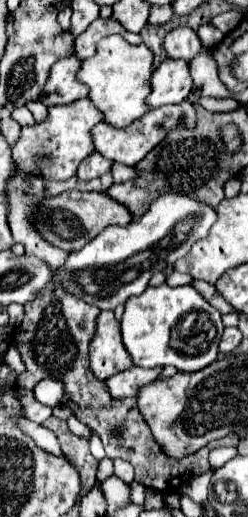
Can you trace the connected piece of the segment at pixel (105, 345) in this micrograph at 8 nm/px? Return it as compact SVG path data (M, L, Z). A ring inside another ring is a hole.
M112 310L100 312L96 318L96 334L90 340L90 360L98 380L108 380L132 366L132 358L122 344L120 322L114 318Z

